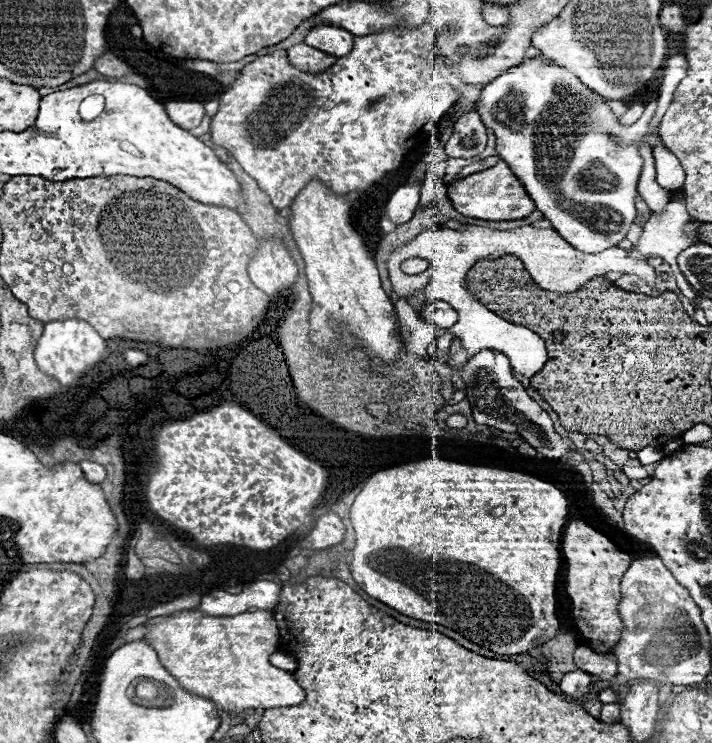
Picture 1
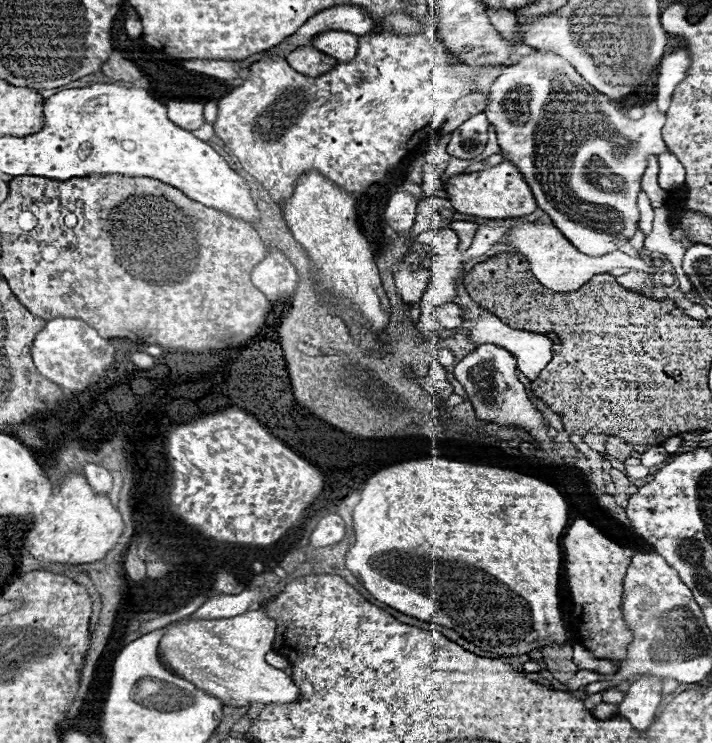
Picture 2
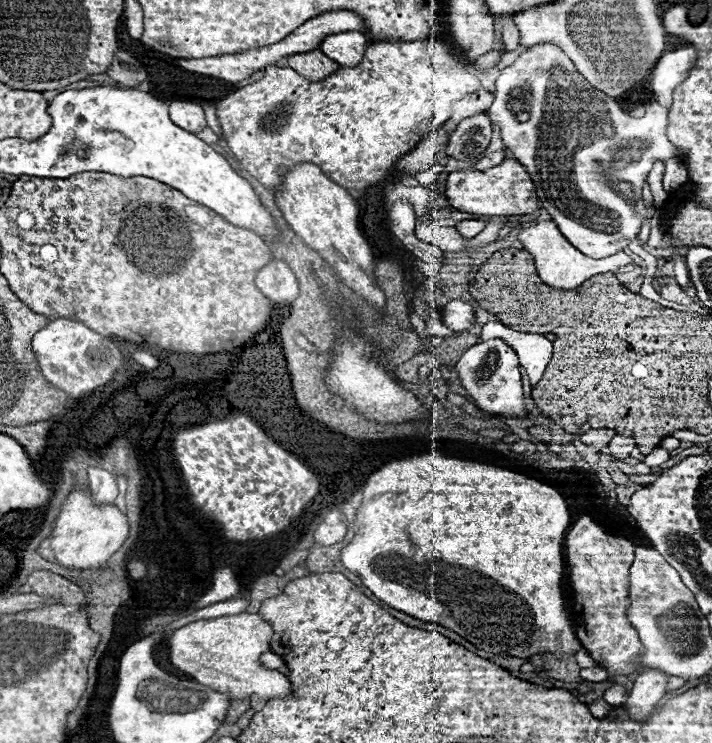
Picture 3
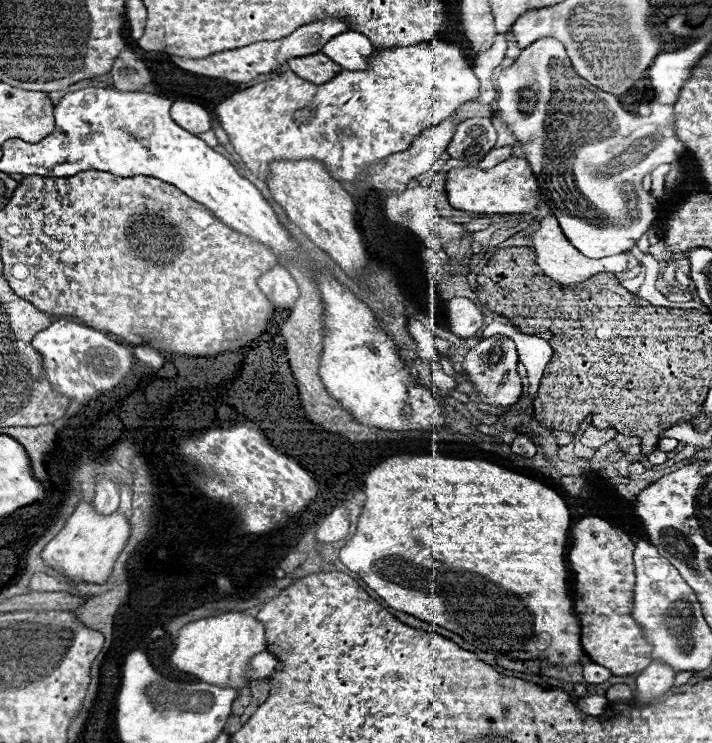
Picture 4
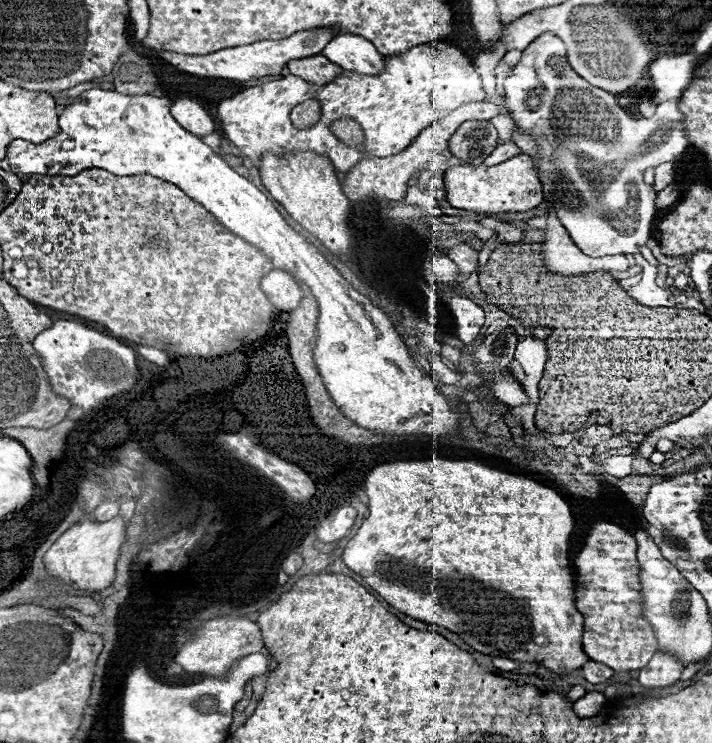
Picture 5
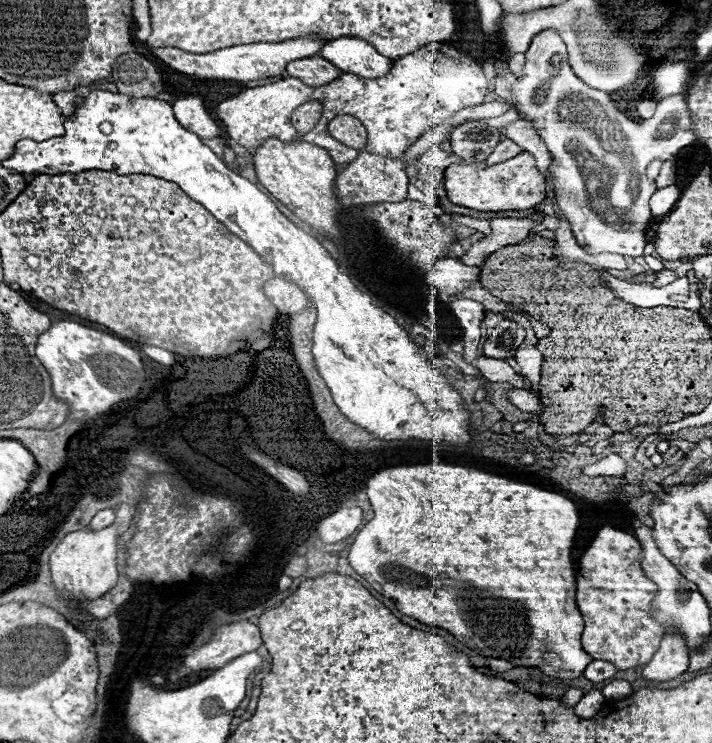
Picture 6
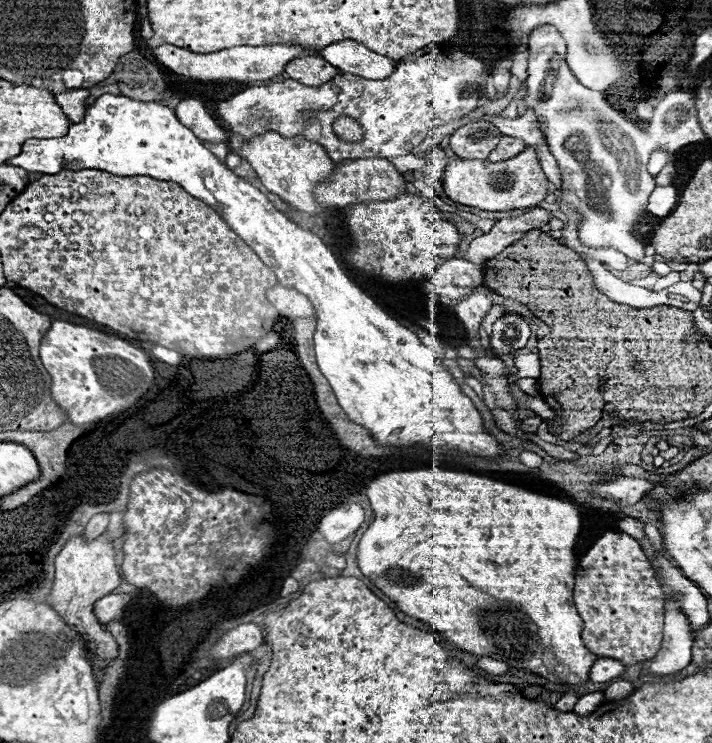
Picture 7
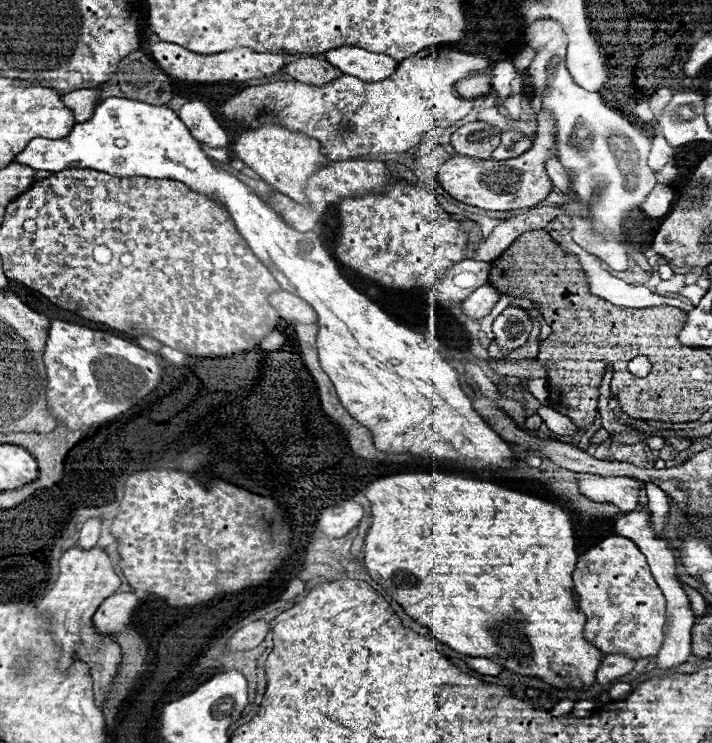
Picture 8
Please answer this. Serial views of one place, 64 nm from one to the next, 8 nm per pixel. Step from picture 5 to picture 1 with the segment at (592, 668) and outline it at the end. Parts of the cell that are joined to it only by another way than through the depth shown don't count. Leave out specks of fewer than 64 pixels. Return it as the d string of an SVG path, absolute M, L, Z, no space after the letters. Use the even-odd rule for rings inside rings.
M574 670L574 672L568 672L568 674L562 676L560 690L568 700L576 702L576 700L582 700L588 694L590 684L592 684L592 678L590 678L588 672Z

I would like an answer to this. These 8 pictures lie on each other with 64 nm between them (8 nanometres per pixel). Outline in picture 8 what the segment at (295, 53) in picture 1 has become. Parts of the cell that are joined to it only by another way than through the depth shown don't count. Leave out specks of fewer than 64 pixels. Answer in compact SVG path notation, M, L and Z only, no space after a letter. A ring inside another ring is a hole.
M308 56L308 58L300 58L300 60L290 62L286 66L286 74L290 78L294 78L296 82L316 86L316 84L326 84L328 80L334 80L342 72L338 68L334 68L332 64L328 64L326 60Z

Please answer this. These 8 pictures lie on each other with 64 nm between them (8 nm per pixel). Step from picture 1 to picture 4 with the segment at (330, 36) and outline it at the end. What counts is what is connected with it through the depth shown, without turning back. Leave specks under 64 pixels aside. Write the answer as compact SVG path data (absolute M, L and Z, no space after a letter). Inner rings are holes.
M348 30L330 38L324 44L322 52L346 70L366 70L374 46L364 34Z

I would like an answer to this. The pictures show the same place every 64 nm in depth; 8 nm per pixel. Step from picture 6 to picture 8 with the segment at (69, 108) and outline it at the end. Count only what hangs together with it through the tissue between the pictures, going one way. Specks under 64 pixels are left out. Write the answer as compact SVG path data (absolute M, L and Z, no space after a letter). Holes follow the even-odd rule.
M82 88L82 90L64 94L62 100L74 112L74 120L84 122L92 116L92 110L96 108L96 102L98 102L98 94L100 92L96 88Z

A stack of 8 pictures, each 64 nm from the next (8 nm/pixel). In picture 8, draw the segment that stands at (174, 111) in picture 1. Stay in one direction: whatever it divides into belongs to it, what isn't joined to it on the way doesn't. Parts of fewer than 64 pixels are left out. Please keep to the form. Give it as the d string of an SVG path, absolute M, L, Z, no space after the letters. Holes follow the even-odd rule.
M200 100L186 102L180 108L178 116L188 126L188 130L192 132L192 136L198 142L208 144L212 148L228 146L228 134L226 134L226 130L218 124L218 120L212 116L212 112L208 110L208 106L204 102L200 102Z

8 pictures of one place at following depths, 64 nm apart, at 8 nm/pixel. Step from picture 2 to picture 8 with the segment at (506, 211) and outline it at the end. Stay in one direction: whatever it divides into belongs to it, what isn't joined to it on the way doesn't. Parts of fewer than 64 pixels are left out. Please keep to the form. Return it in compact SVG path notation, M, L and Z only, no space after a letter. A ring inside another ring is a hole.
M538 112L538 134L536 142L530 150L526 150L522 156L510 158L510 160L480 160L470 156L454 154L450 156L438 176L438 182L442 188L458 202L464 202L468 206L476 206L482 210L518 210L518 208L532 208L540 204L550 192L552 182L546 174L544 162L556 156L554 148L554 120L548 112Z

